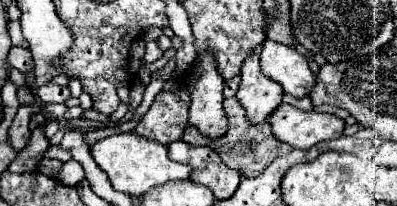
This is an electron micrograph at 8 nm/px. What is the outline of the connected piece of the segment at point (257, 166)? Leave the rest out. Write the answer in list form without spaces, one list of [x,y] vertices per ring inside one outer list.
[[[230,97],[230,99],[224,99],[224,111],[226,111],[226,117],[228,117],[228,131],[216,139],[210,139],[206,135],[202,135],[194,125],[188,125],[184,135],[182,135],[182,141],[190,143],[190,145],[206,145],[210,149],[214,149],[220,159],[236,169],[242,177],[256,177],[260,175],[276,157],[288,153],[292,149],[292,145],[276,139],[276,135],[272,133],[270,129],[270,123],[268,121],[262,121],[262,123],[256,123],[256,125],[250,125],[248,117],[246,117],[246,109],[240,105],[240,101],[236,97]]]

